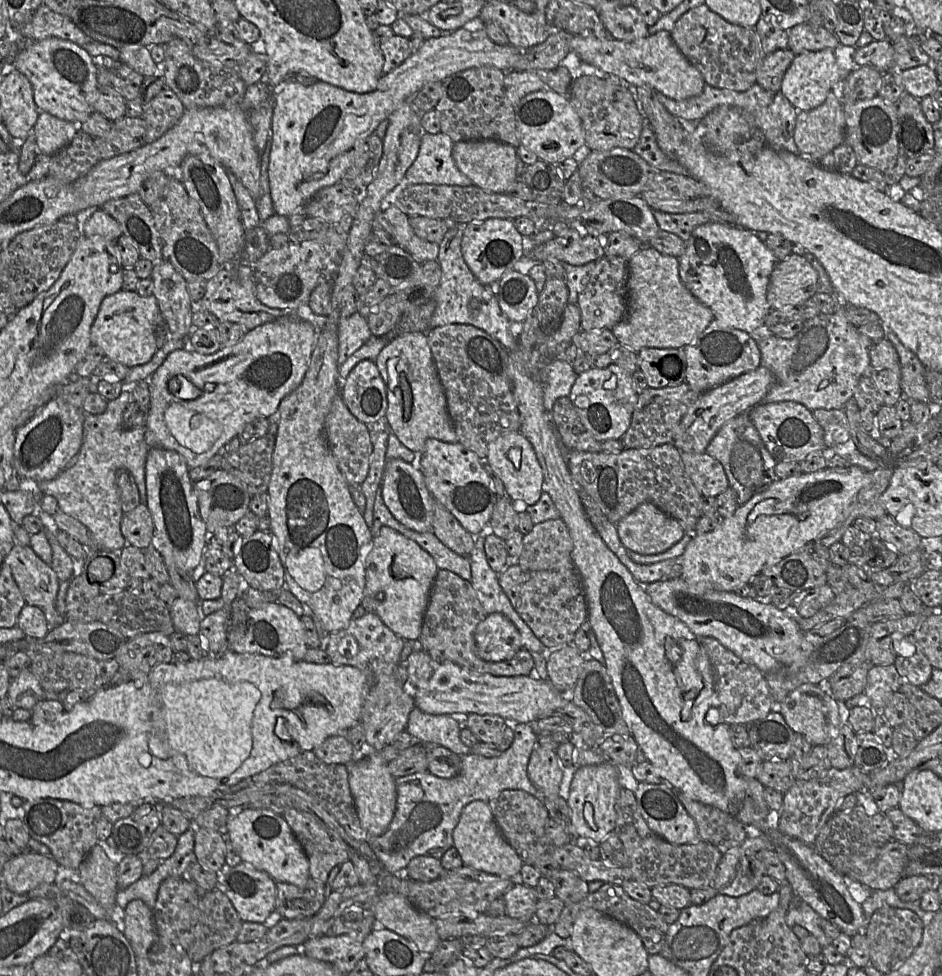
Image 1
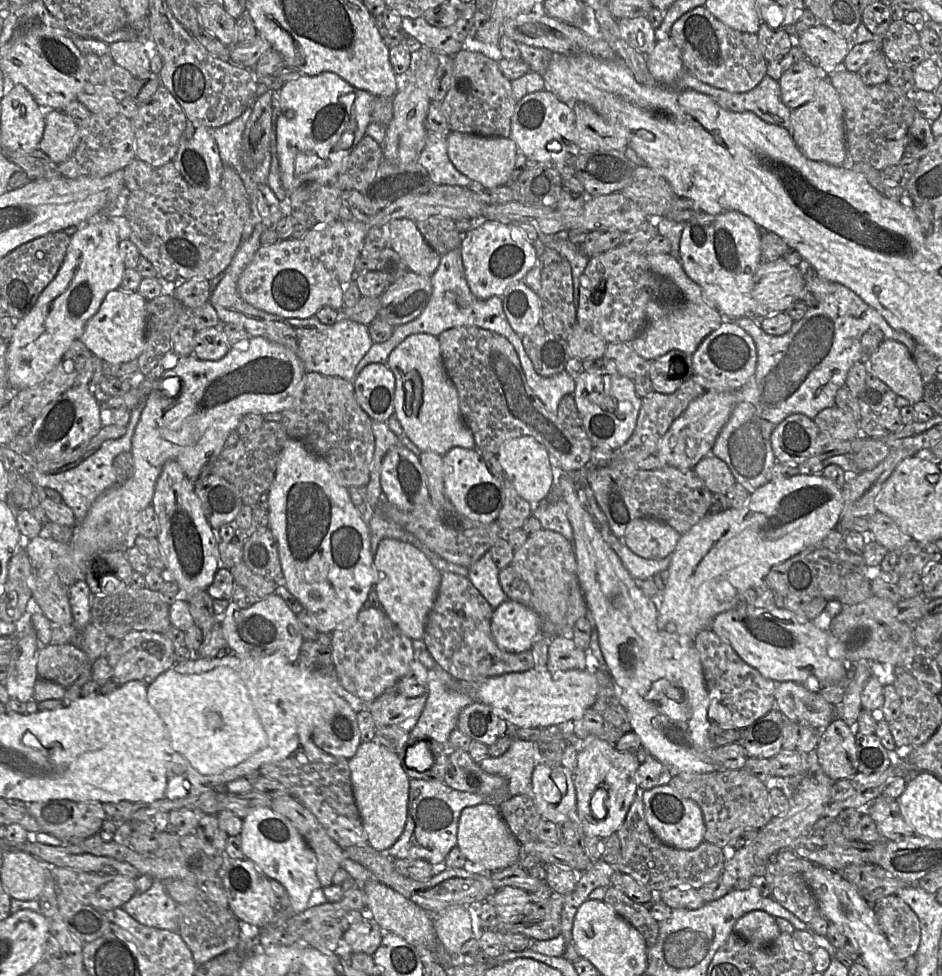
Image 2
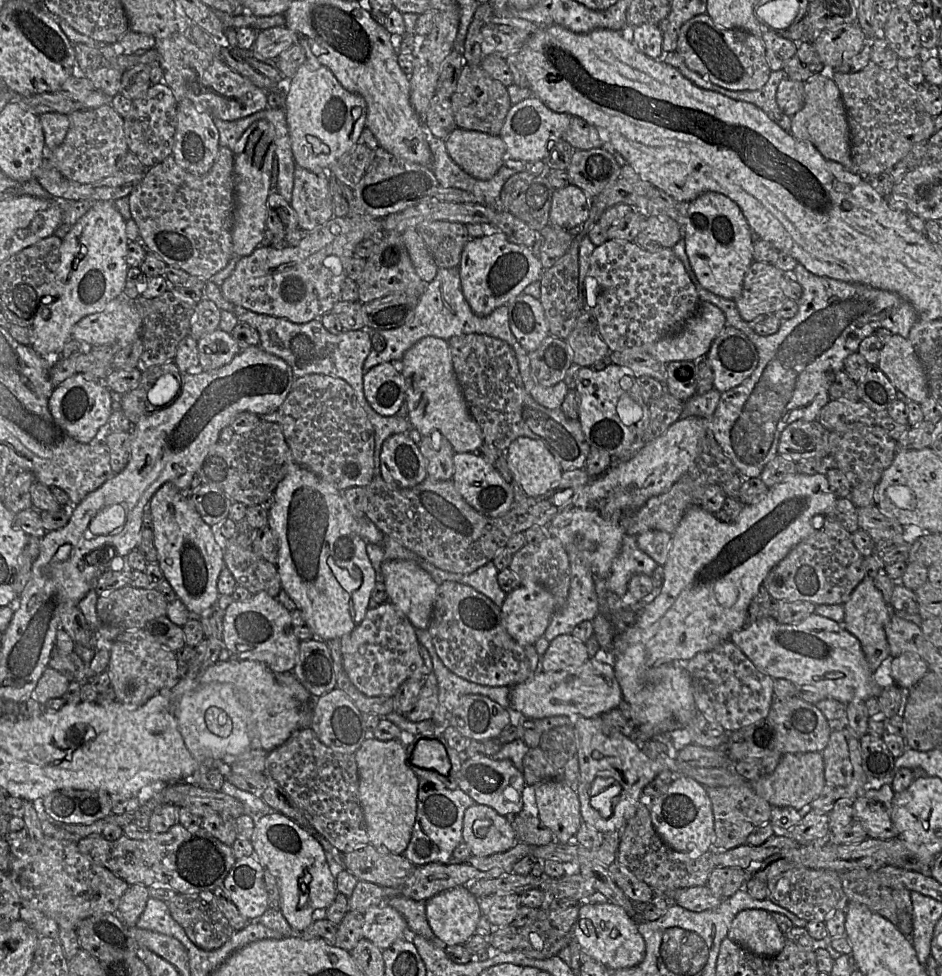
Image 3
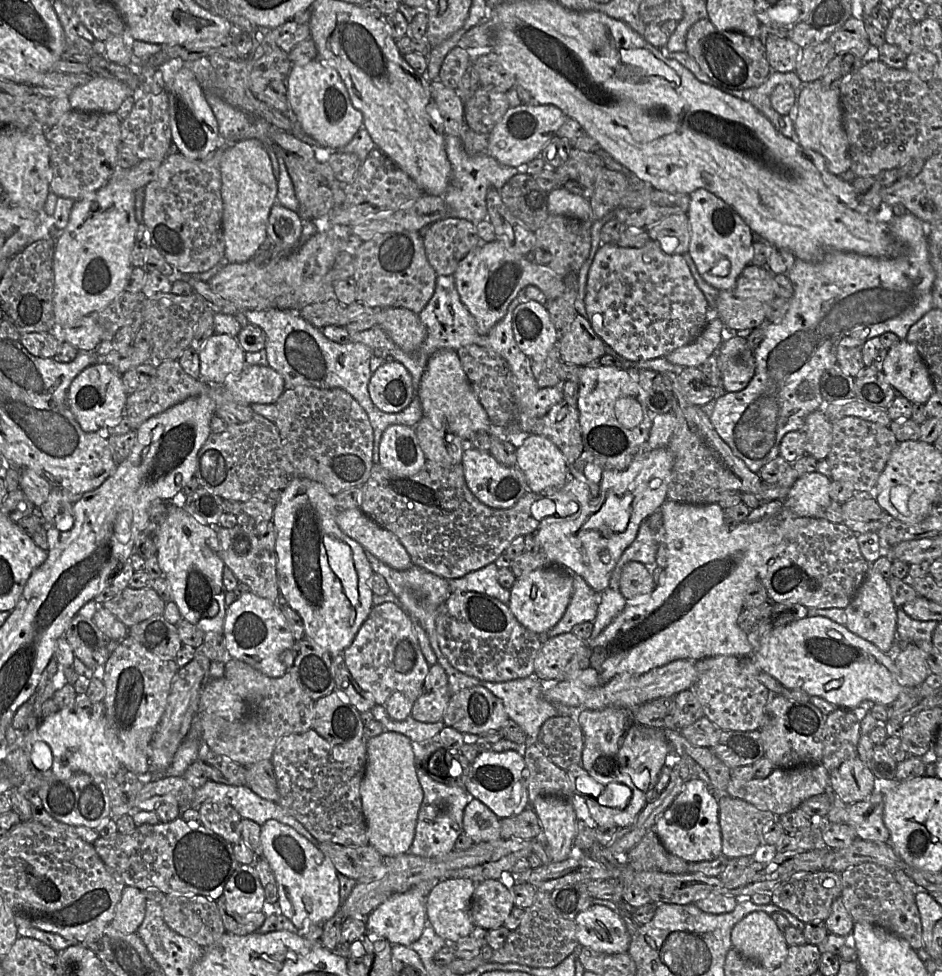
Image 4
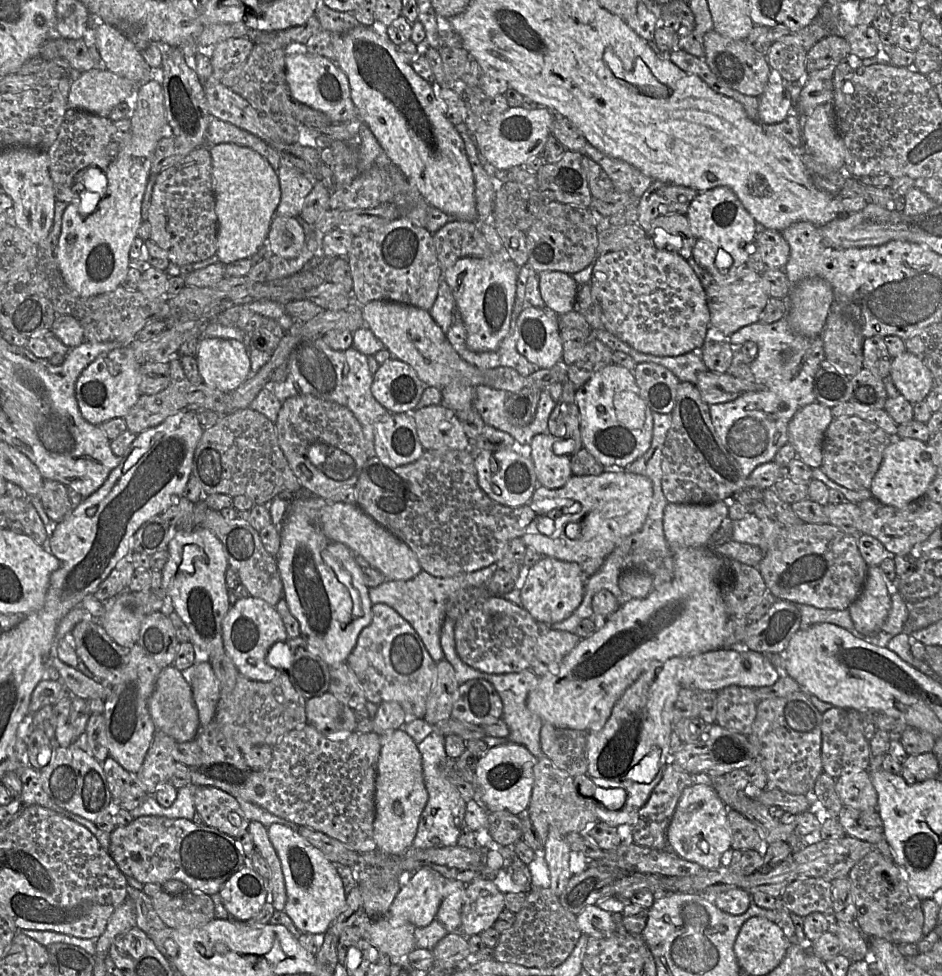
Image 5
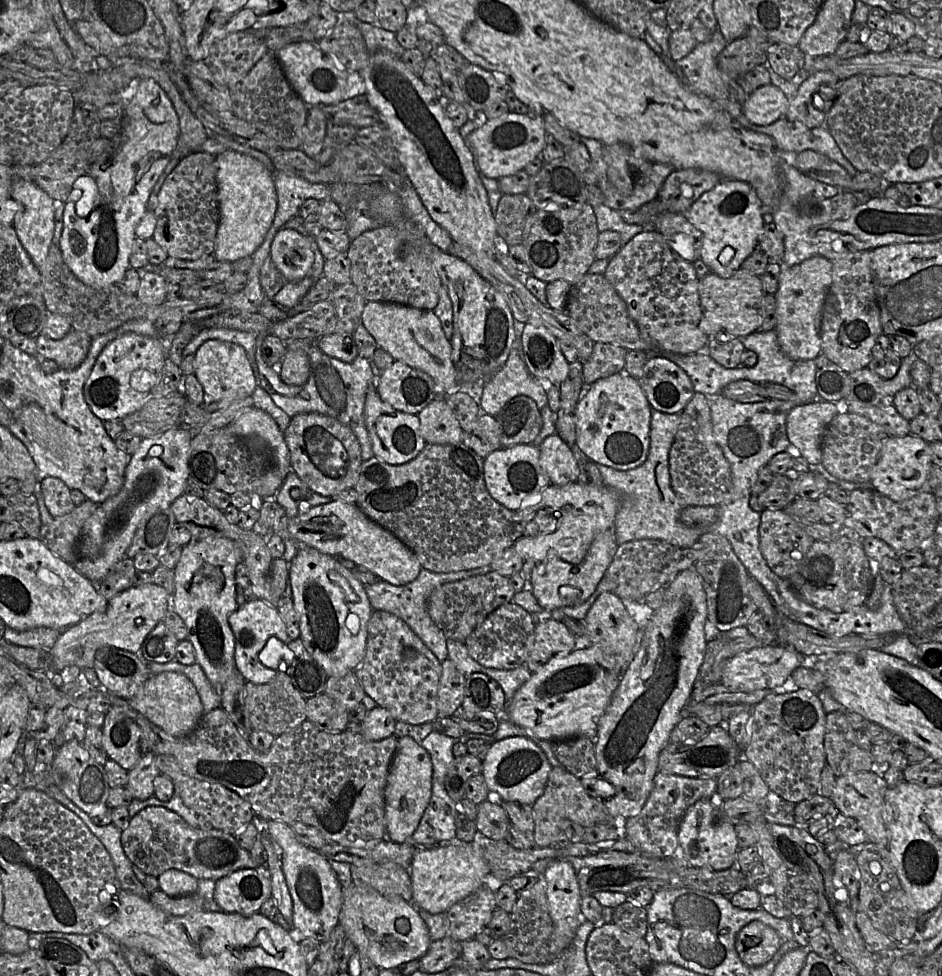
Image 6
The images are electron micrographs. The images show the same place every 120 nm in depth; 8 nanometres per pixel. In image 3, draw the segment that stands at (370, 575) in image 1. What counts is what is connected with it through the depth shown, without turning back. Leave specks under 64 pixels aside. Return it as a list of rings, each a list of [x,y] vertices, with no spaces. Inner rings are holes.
[[[389,560],[381,565],[381,580],[388,601],[400,610],[416,629],[427,629],[432,616],[439,585],[431,575],[411,560]]]

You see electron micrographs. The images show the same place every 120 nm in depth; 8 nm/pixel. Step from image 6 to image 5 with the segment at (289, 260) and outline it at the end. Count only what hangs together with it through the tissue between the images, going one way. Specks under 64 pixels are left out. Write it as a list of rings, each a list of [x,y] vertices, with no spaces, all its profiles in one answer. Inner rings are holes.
[[[274,216],[268,232],[272,255],[297,257],[306,243],[305,230],[297,217]]]

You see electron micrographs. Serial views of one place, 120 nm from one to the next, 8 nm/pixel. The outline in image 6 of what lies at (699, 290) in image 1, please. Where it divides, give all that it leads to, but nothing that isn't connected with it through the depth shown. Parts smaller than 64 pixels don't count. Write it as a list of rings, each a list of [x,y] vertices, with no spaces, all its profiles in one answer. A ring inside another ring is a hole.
[[[723,179],[713,189],[702,194],[687,210],[687,220],[701,232],[702,246],[700,260],[710,272],[721,278],[729,278],[741,268],[743,261],[750,255],[757,244],[758,236],[763,229],[763,205],[753,187],[734,179]]]

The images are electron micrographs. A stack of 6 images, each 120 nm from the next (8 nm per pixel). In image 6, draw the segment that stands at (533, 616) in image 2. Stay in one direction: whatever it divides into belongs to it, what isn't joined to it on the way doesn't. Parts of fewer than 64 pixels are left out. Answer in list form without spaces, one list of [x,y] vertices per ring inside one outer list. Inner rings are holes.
[[[610,529],[594,539],[585,558],[579,564],[570,564],[557,557],[548,557],[539,562],[530,581],[530,590],[533,596],[547,612],[583,603],[595,591],[597,585],[605,576],[617,548],[615,530]]]

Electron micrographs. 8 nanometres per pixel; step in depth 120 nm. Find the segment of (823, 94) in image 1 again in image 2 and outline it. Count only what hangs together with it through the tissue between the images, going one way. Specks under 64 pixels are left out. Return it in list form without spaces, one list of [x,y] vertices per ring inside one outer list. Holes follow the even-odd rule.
[[[807,59],[796,63],[779,80],[783,103],[795,110],[810,102],[821,75],[819,69]]]

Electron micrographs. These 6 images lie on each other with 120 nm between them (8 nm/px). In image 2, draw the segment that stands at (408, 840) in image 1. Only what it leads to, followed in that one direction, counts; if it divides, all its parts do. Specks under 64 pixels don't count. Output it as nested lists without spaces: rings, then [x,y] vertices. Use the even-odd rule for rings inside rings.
[[[514,738],[509,749],[499,757],[488,755],[478,762],[485,772],[506,780],[505,794],[520,795],[529,791],[532,773],[539,763],[538,744],[529,740]],[[410,778],[405,828],[386,853],[393,859],[424,859],[434,867],[442,867],[450,850],[457,846],[458,823],[462,810],[490,801],[495,804],[499,799],[455,790],[437,780]]]

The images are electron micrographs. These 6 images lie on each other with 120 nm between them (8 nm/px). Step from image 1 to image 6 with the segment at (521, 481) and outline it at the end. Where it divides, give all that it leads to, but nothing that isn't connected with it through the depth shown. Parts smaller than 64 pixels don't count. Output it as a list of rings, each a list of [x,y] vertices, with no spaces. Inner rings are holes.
[[[554,434],[548,436],[539,446],[540,450],[540,466],[547,474],[550,485],[565,486],[570,483],[575,483],[579,476],[579,462],[575,457],[571,447],[564,442],[559,435]]]

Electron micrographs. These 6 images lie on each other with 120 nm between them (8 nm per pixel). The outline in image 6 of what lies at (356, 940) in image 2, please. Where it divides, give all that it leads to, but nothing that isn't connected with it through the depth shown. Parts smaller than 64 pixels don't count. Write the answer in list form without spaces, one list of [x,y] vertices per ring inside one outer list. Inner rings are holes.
[[[481,836],[471,843],[456,838],[449,842],[440,842],[435,847],[419,847],[410,866],[412,902],[416,907],[431,914],[445,913],[452,905],[486,884],[489,874],[489,867],[481,855]]]

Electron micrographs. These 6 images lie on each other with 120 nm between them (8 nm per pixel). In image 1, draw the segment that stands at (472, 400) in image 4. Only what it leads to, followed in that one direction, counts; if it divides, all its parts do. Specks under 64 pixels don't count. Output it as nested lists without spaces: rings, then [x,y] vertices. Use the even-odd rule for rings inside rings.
[[[406,333],[391,339],[374,361],[384,381],[388,408],[383,419],[390,424],[399,441],[414,453],[422,453],[427,439],[458,443],[458,437],[447,411],[444,388],[439,379],[426,333]]]

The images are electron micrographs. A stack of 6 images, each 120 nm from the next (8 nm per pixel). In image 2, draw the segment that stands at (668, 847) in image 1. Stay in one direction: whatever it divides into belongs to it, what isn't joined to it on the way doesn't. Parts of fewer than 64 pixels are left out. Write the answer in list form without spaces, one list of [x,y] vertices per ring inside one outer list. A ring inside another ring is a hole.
[[[637,788],[635,799],[626,818],[617,830],[621,843],[620,857],[615,866],[617,871],[631,876],[638,883],[656,894],[674,887],[700,889],[718,879],[728,859],[728,852],[730,853],[731,851],[706,841],[703,841],[697,848],[692,850],[676,849],[662,843],[646,821],[642,797],[643,791]]]

